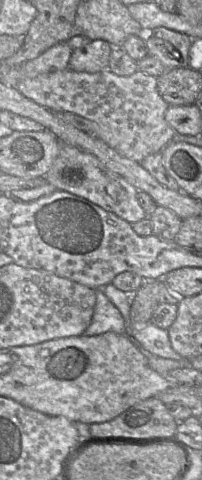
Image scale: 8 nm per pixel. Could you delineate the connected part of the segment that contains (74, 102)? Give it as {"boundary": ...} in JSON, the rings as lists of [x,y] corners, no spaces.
{"boundary":[[[70,68],[25,78],[16,84],[16,89],[24,96],[34,100],[51,111],[67,111],[94,122],[100,129],[100,140],[119,149],[126,157],[142,163],[150,155],[161,154],[176,135],[180,135],[166,121],[166,112],[170,105],[164,101],[157,87],[158,77],[141,71],[131,76],[118,76],[110,70],[97,73],[77,72]]]}

